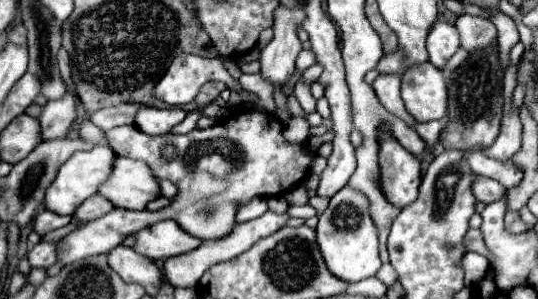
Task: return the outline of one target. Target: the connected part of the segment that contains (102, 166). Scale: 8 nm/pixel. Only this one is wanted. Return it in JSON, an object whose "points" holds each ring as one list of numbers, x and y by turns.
{"points":[[94,146,88,152,74,152,70,160,66,160,60,166,54,182,48,186,44,196,44,208,56,214,72,214,82,200,98,192,98,184,108,176,112,162,114,162,114,152,108,146]]}

